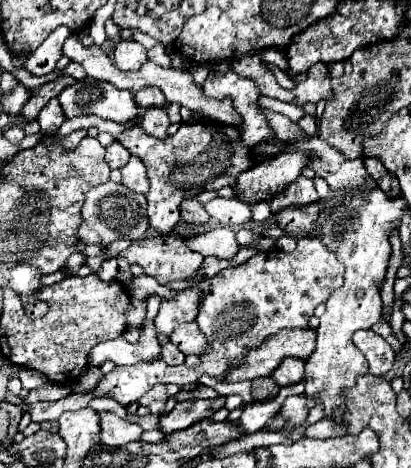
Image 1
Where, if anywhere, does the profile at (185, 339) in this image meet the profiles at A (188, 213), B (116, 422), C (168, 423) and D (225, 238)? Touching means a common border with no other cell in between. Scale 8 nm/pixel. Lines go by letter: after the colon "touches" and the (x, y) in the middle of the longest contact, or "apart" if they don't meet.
A: apart
B: apart
C: apart
D: apart

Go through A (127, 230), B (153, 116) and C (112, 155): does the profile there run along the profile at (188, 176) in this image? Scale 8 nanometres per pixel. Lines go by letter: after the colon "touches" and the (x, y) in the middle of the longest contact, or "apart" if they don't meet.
A: touches (146, 209)
B: touches (151, 135)
C: touches (123, 146)

